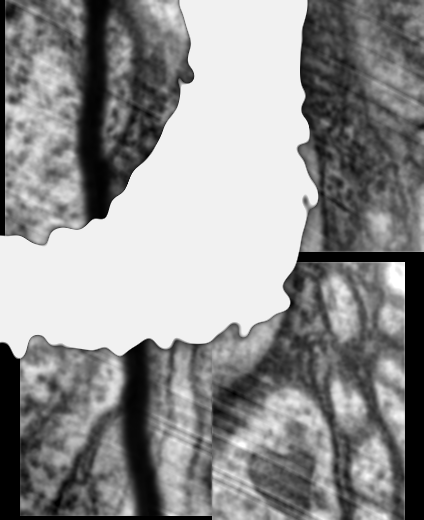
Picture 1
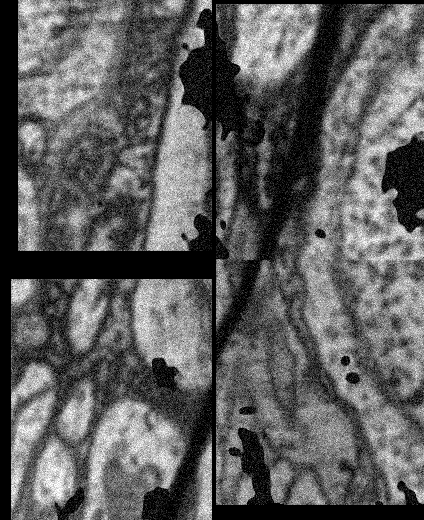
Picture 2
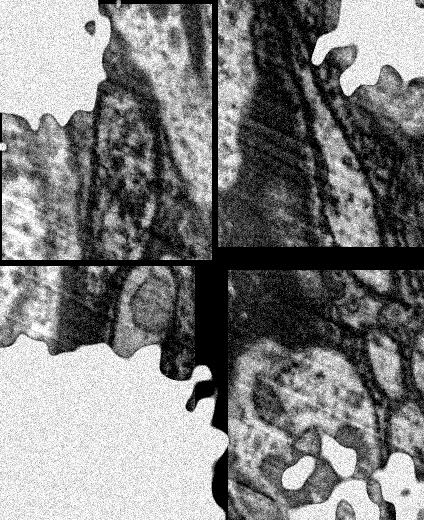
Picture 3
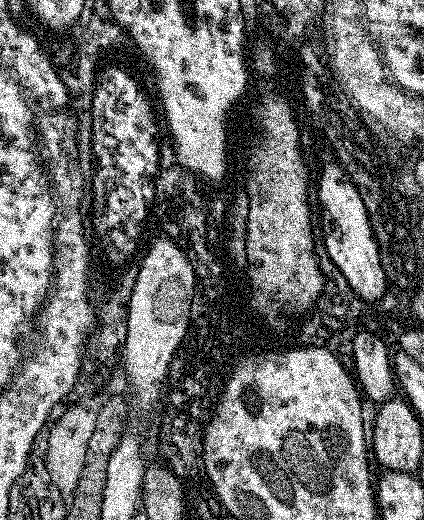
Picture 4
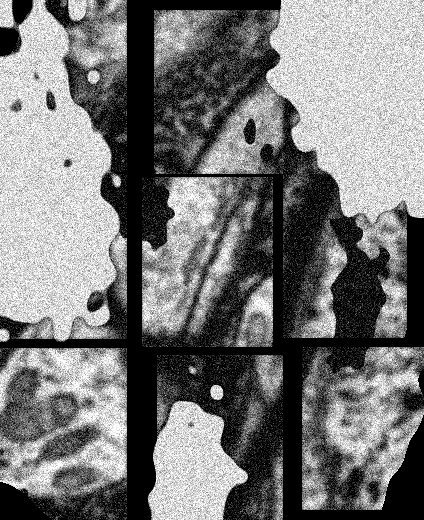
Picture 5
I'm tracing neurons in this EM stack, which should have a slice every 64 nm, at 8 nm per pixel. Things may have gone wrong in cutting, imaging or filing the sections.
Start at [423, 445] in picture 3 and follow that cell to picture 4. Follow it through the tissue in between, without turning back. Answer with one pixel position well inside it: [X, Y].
[397, 439]

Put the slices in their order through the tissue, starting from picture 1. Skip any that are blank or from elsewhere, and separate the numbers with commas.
1, 2, 5, 4, 3

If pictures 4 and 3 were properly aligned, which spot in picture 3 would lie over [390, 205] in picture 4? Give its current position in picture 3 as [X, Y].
[396, 192]

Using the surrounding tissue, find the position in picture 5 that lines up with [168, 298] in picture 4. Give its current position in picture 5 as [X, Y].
[258, 330]

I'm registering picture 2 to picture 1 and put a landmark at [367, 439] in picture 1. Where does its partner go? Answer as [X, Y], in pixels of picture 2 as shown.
[58, 457]

